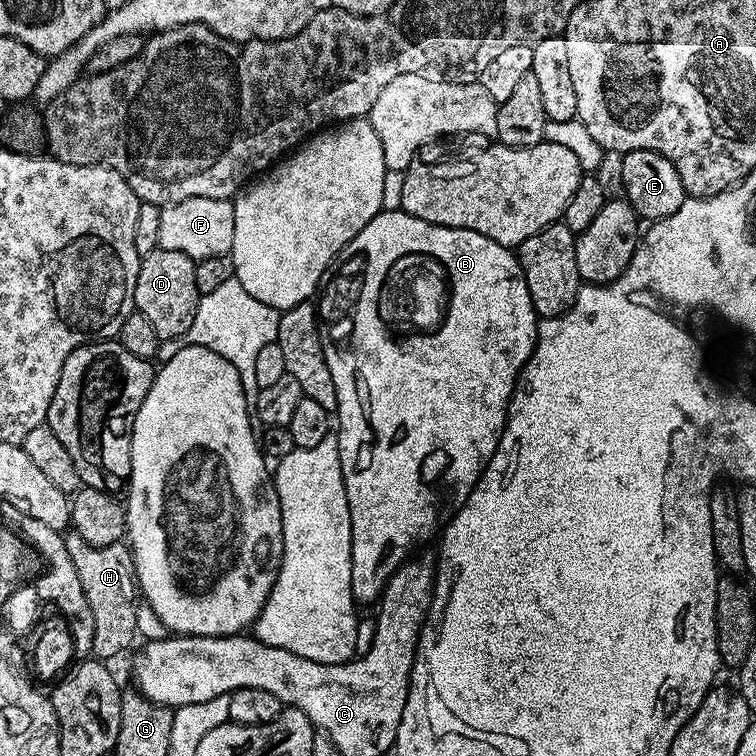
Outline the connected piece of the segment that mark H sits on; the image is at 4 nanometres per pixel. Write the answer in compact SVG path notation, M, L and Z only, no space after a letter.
M73 531L64 536L64 541L66 550L70 550L70 562L74 562L74 570L78 570L86 602L90 602L90 610L94 614L92 656L101 662L112 662L112 659L122 655L131 646L132 639L137 639L138 636L138 585L131 547L124 542L114 546L90 546L90 542L82 542L82 538L78 538L78 534Z

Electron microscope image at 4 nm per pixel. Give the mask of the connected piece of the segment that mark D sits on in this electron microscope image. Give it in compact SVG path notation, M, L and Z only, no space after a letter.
M157 246L140 261L138 282L134 286L135 311L146 314L146 319L154 326L154 334L158 334L161 342L186 334L194 322L201 298L198 282L194 282L195 273L196 261L178 250Z

